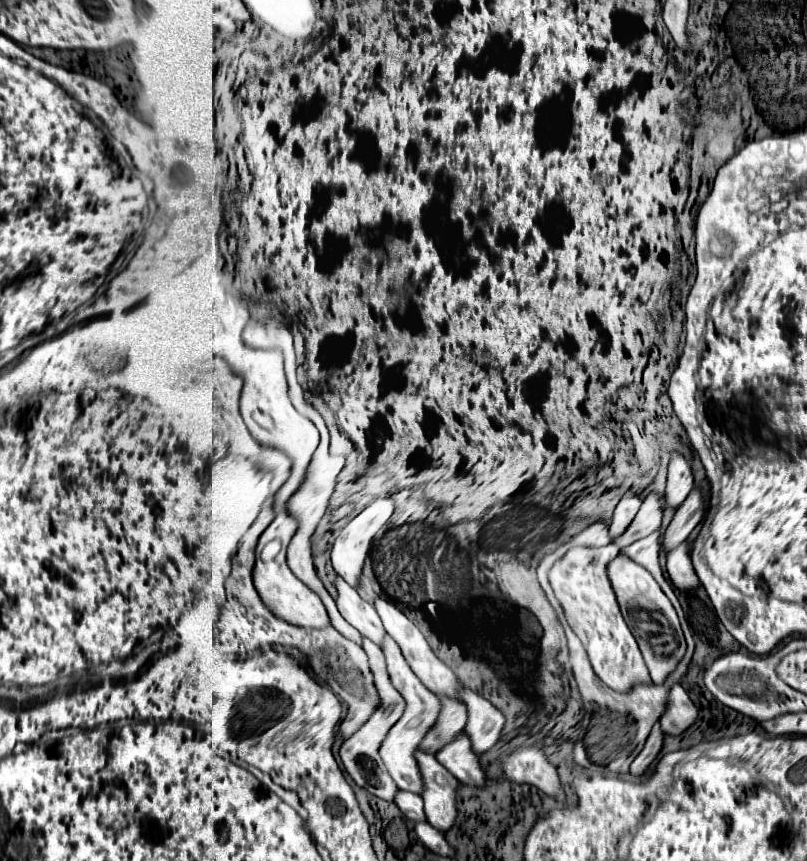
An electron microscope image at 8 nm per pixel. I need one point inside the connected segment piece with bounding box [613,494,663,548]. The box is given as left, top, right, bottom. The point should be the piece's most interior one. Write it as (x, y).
(648, 520)

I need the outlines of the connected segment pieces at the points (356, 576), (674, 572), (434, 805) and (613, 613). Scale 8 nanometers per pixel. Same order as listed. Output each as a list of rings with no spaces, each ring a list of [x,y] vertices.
[[[377,498],[373,500],[363,512],[359,512],[357,516],[349,518],[349,522],[345,524],[345,528],[341,530],[339,538],[335,540],[333,548],[331,548],[331,560],[333,560],[333,568],[335,572],[351,586],[359,588],[361,586],[361,576],[363,576],[363,566],[365,566],[365,560],[369,556],[369,550],[371,550],[371,544],[373,540],[377,538],[377,534],[381,532],[381,528],[389,522],[389,518],[393,516],[395,512],[395,504],[393,500],[389,498]]]
[[[681,544],[681,546],[677,546],[675,550],[671,550],[667,554],[667,572],[669,572],[671,582],[679,590],[691,592],[691,590],[699,590],[701,588],[699,576],[695,574],[695,568],[691,566],[687,544]]]
[[[419,750],[417,760],[425,786],[425,792],[421,796],[425,802],[427,822],[437,830],[447,832],[457,822],[459,810],[455,802],[457,802],[459,780],[445,766],[441,766],[431,754]]]
[[[609,544],[607,548],[599,548],[591,552],[587,548],[571,548],[549,572],[549,580],[553,584],[555,596],[561,602],[567,624],[581,638],[591,666],[595,674],[615,692],[625,694],[639,684],[653,684],[639,652],[639,646],[625,624],[615,592],[611,590],[611,580],[607,578],[607,566],[617,556],[619,548]]]

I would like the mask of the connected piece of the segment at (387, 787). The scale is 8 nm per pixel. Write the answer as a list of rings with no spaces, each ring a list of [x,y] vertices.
[[[363,638],[363,650],[369,656],[369,664],[371,664],[371,670],[375,674],[375,686],[377,686],[377,690],[381,694],[383,706],[369,718],[367,724],[363,724],[349,740],[343,742],[339,754],[341,754],[341,762],[343,762],[345,770],[357,782],[357,786],[361,786],[367,792],[379,796],[381,800],[393,802],[395,800],[395,794],[399,792],[399,786],[395,786],[395,780],[387,774],[387,768],[383,766],[383,760],[379,758],[379,746],[381,746],[383,738],[387,736],[387,730],[391,730],[391,726],[401,718],[403,706],[405,706],[405,698],[391,686],[391,680],[389,680],[389,674],[387,674],[387,668],[385,668],[385,658],[383,658],[381,648],[377,644],[373,644],[371,640]]]

